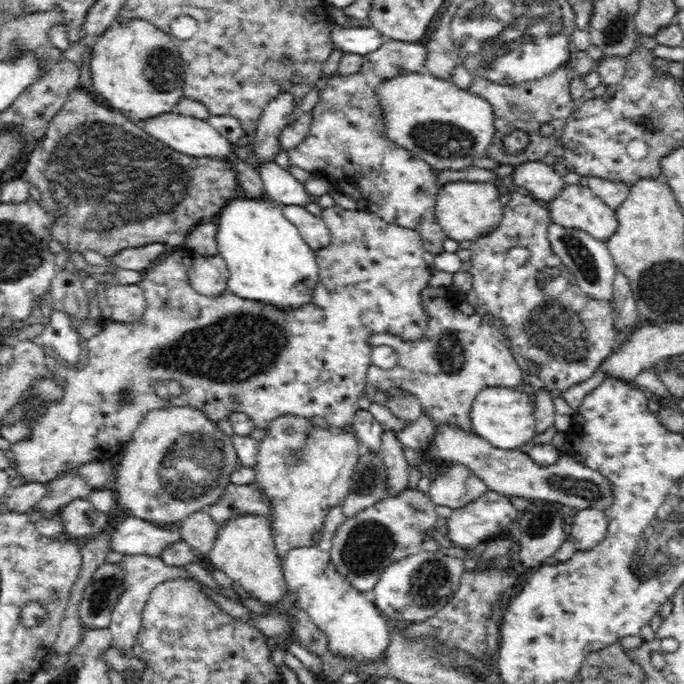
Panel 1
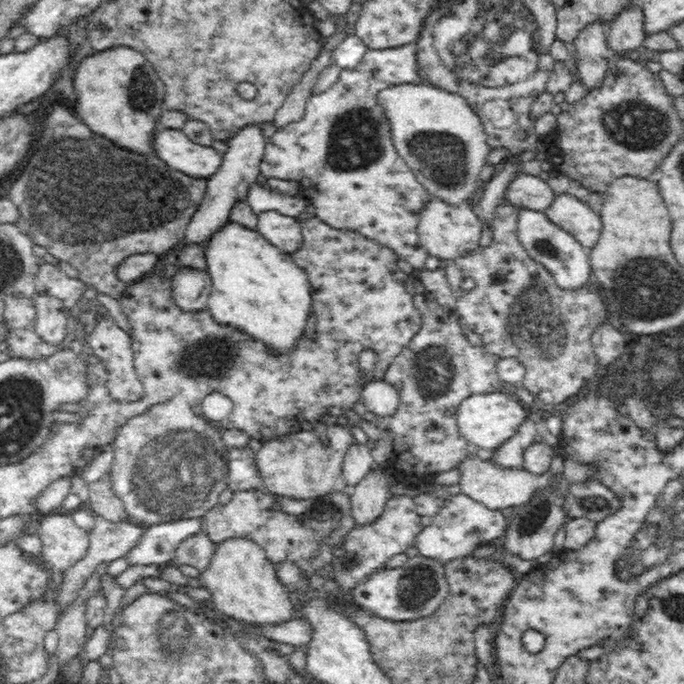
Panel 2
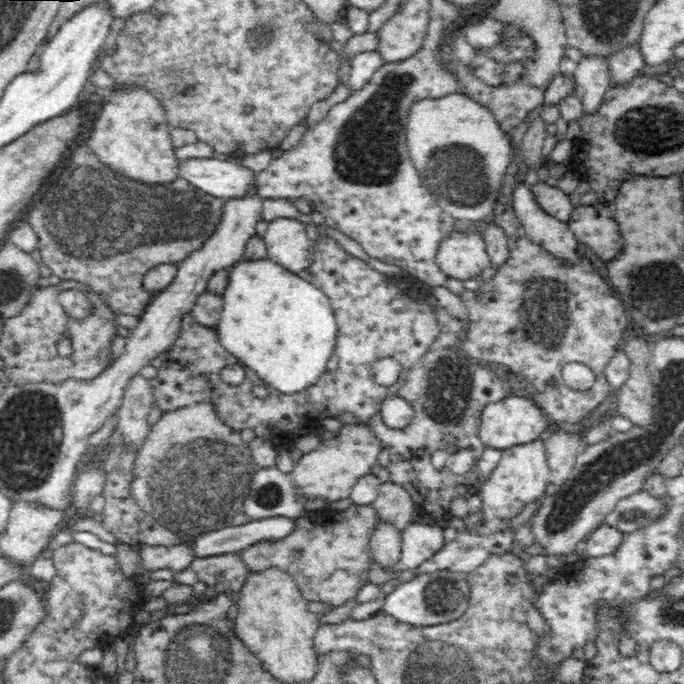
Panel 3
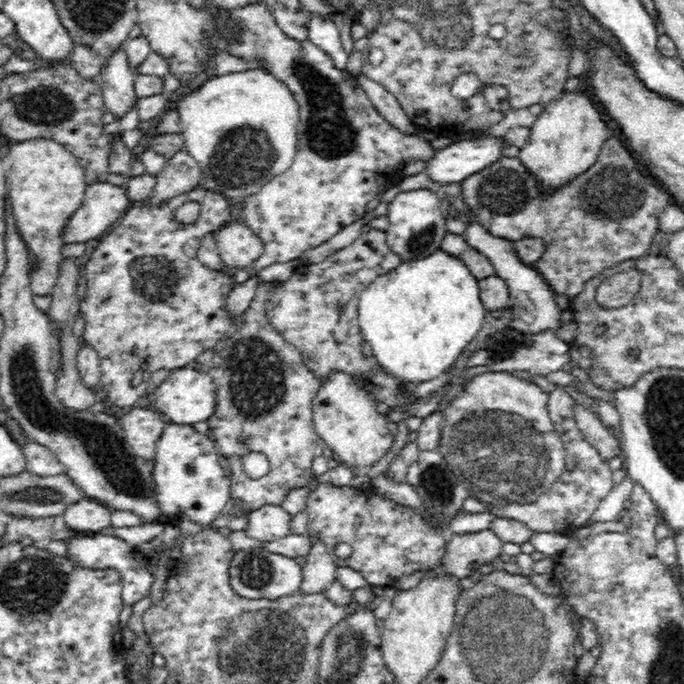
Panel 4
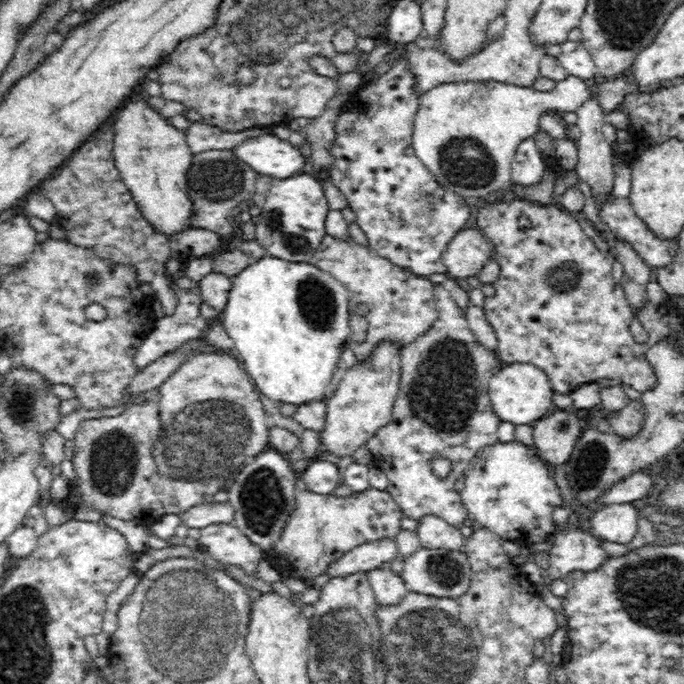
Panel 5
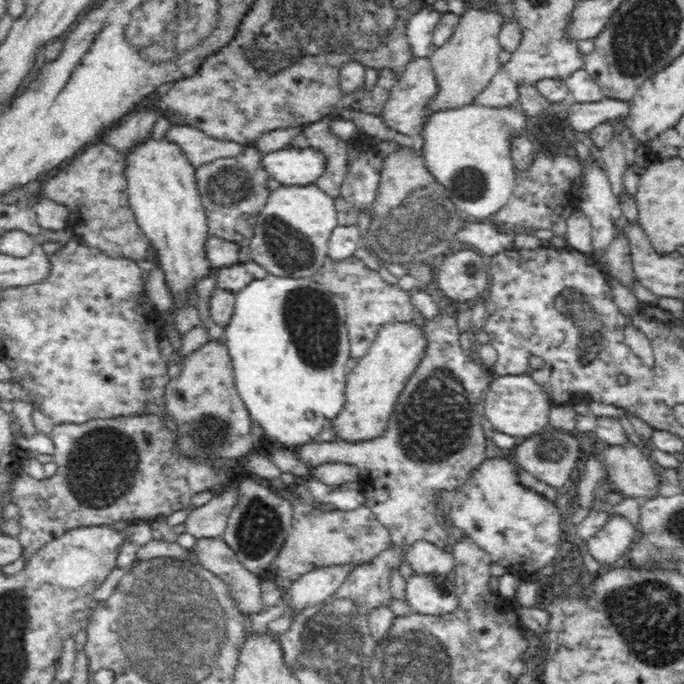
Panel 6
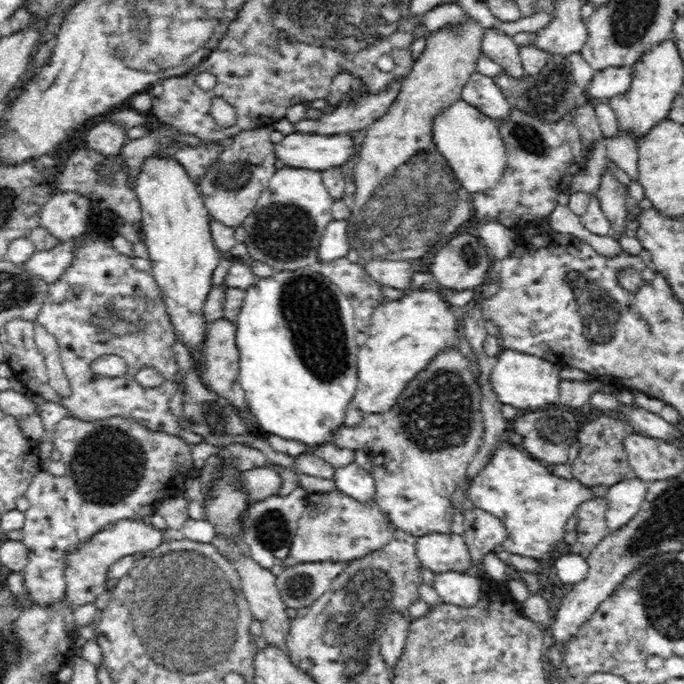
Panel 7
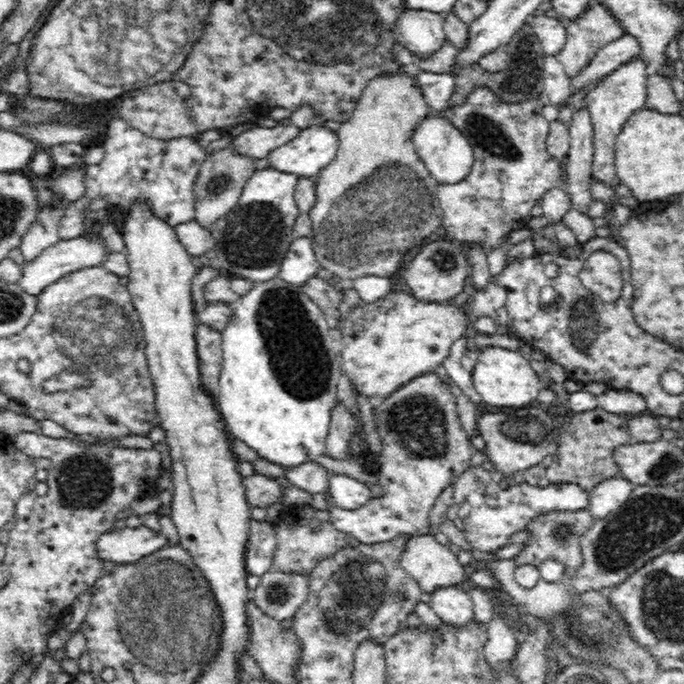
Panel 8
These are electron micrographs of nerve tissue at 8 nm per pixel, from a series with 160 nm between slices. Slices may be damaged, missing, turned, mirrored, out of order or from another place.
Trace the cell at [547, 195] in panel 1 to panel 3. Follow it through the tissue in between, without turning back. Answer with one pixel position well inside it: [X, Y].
[557, 203]

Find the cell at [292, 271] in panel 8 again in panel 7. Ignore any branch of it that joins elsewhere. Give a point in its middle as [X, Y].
[334, 245]

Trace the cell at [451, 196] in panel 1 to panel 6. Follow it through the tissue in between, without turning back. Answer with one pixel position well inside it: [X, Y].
[463, 276]

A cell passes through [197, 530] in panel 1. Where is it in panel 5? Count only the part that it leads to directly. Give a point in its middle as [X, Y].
[224, 542]

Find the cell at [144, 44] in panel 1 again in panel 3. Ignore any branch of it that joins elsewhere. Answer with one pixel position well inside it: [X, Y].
[132, 134]

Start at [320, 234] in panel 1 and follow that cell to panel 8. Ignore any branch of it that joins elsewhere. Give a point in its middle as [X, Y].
[251, 241]

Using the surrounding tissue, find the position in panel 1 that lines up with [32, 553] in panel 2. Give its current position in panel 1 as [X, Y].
[47, 540]

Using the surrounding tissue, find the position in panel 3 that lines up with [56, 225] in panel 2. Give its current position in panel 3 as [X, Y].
[68, 246]

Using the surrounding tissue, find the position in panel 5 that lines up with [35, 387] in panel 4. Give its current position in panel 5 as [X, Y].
[667, 398]

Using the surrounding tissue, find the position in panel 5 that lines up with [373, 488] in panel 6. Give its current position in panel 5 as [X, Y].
[382, 473]

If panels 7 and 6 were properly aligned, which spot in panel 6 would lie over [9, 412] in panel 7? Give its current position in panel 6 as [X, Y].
[3, 413]

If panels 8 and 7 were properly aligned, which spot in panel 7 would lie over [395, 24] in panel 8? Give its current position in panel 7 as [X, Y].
[426, 20]

